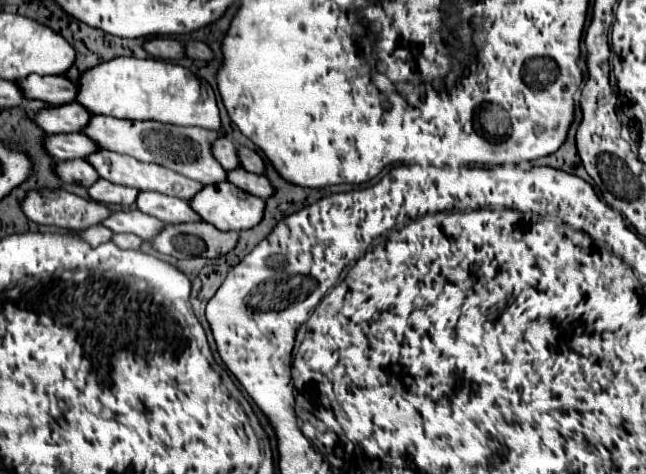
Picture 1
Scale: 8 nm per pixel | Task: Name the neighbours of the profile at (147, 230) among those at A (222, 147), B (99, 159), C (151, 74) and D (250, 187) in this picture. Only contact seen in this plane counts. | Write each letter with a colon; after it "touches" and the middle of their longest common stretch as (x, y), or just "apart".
A: apart
B: apart
C: apart
D: apart

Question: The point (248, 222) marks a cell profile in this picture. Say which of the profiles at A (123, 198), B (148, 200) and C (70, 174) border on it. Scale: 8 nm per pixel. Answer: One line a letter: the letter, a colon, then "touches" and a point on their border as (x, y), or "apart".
A: apart
B: touches (195, 211)
C: apart

